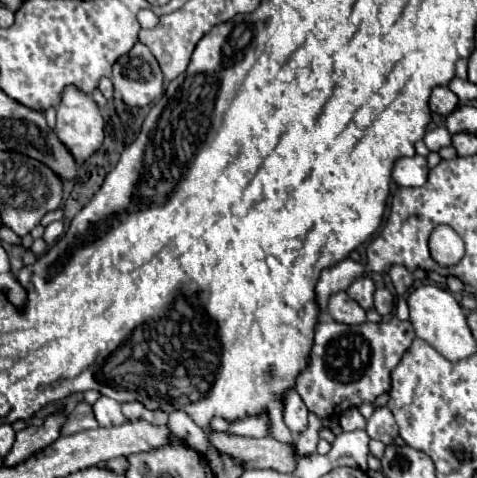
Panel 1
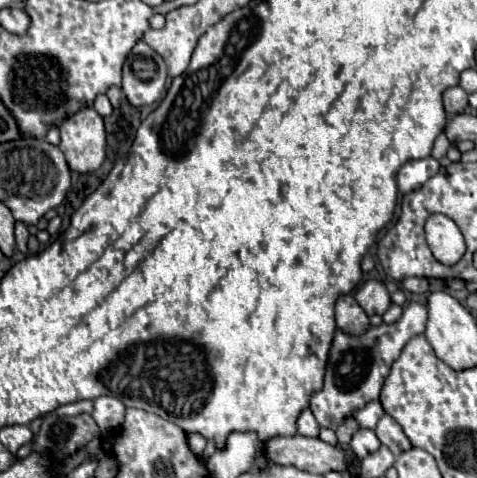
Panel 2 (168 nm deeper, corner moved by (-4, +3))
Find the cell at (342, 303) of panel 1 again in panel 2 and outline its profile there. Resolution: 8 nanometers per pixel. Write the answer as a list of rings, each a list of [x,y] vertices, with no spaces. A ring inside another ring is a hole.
[[[351,294],[341,296],[337,300],[335,320],[337,320],[337,328],[349,336],[357,336],[361,332],[367,332],[369,328],[369,316],[363,312],[363,308],[355,302]]]

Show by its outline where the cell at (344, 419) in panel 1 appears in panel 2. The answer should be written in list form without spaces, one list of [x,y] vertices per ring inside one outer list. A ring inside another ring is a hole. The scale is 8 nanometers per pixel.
[[[373,400],[373,402],[369,402],[359,414],[357,414],[357,422],[359,422],[359,426],[361,428],[375,428],[377,426],[377,422],[379,422],[379,418],[383,416],[383,408],[381,408],[381,402],[379,400]]]

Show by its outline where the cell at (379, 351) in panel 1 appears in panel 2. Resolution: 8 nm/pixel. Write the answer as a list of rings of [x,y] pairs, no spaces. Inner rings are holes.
[[[411,302],[405,306],[403,316],[395,324],[389,324],[389,326],[381,324],[377,328],[371,326],[361,336],[349,336],[337,330],[331,346],[331,354],[329,354],[327,372],[325,372],[325,386],[323,390],[311,396],[311,412],[319,422],[319,426],[337,430],[345,418],[353,418],[367,402],[377,400],[383,380],[391,370],[391,364],[401,354],[401,348],[405,346],[405,342],[425,332],[425,320],[427,320],[425,304]]]

